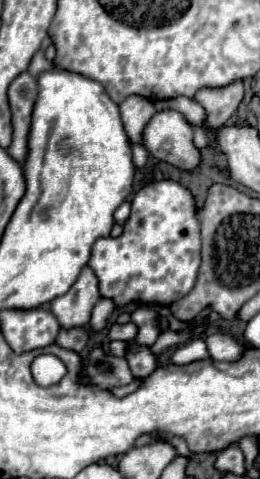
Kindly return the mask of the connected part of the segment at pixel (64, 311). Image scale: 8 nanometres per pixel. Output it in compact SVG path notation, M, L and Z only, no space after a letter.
M85 266L71 290L51 302L51 312L57 316L59 324L65 330L85 328L89 324L91 310L99 298L99 280L95 278L93 270Z

